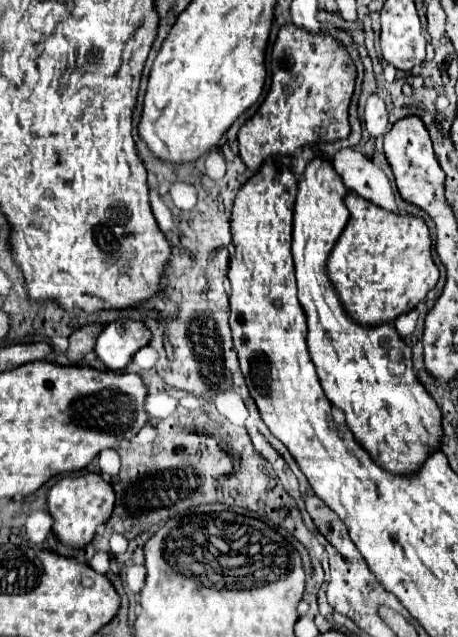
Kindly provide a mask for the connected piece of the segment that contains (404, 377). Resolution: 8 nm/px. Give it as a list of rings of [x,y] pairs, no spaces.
[[[320,159],[308,163],[302,179],[298,181],[298,199],[294,207],[292,229],[292,255],[296,265],[298,301],[304,307],[308,319],[308,349],[328,401],[344,411],[346,425],[352,429],[356,441],[370,453],[370,457],[374,457],[378,465],[382,465],[390,473],[410,473],[426,461],[426,453],[432,453],[432,449],[440,449],[440,409],[436,401],[430,397],[430,393],[420,385],[412,369],[412,349],[396,333],[394,325],[356,325],[356,321],[346,313],[328,277],[328,255],[350,217],[344,205],[344,195],[344,183],[340,181],[340,177],[336,177],[336,171],[330,163]]]

